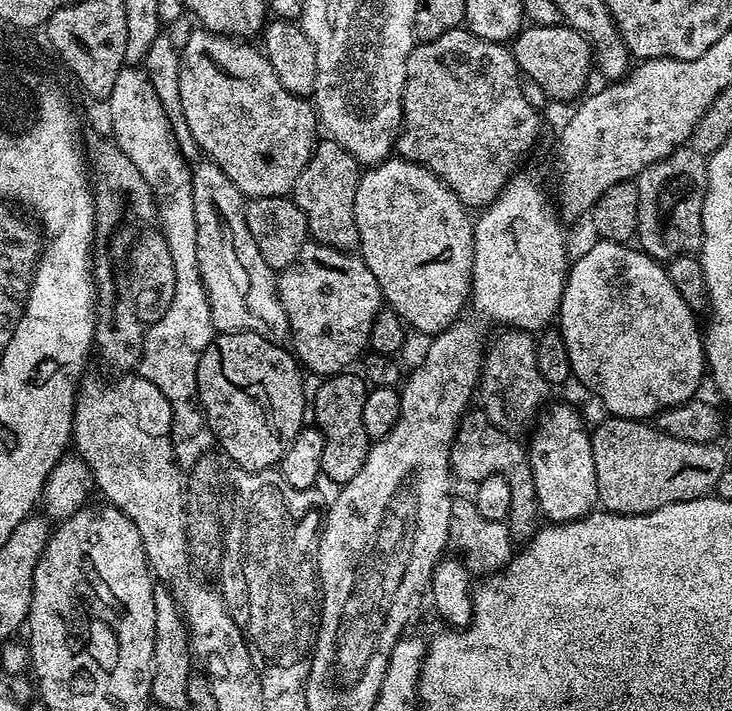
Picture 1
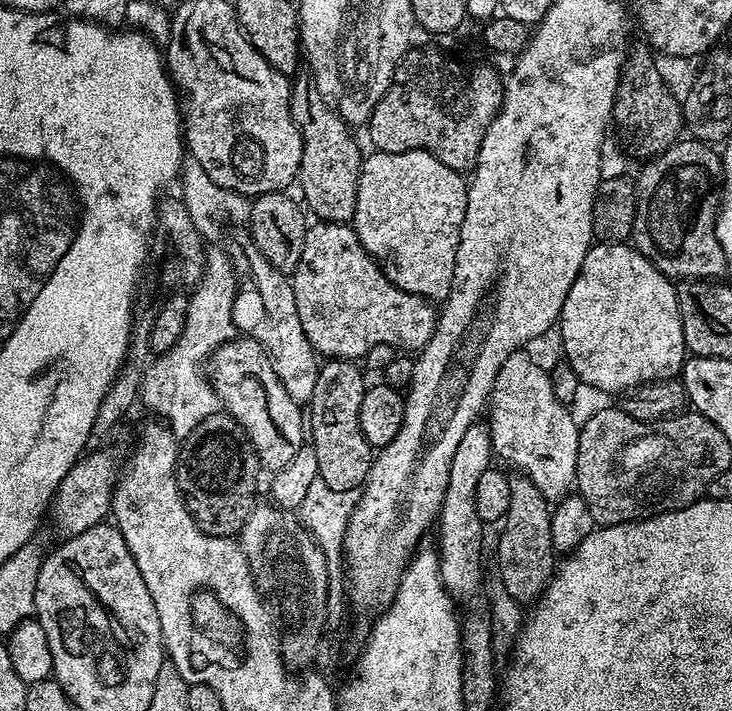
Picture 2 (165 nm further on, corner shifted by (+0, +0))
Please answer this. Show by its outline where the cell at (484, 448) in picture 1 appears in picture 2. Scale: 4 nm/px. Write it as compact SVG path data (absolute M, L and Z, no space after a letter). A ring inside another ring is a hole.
M523 474L513 475L510 479L510 510L499 529L500 541L496 544L496 568L500 571L498 578L506 594L521 606L531 606L539 600L557 567L558 560L550 542L551 517L549 503L538 488Z

